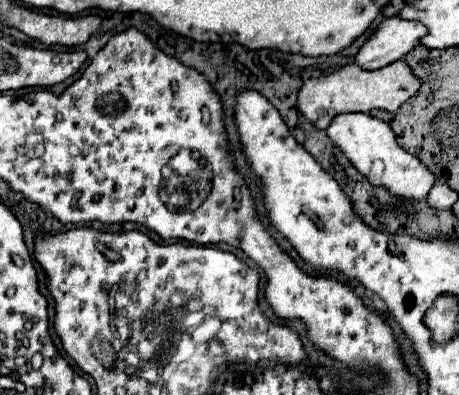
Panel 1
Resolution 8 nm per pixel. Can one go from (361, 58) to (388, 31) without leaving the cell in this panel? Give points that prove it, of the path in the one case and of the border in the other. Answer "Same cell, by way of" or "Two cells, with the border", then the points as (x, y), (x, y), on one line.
Same cell, by way of (382, 52)

